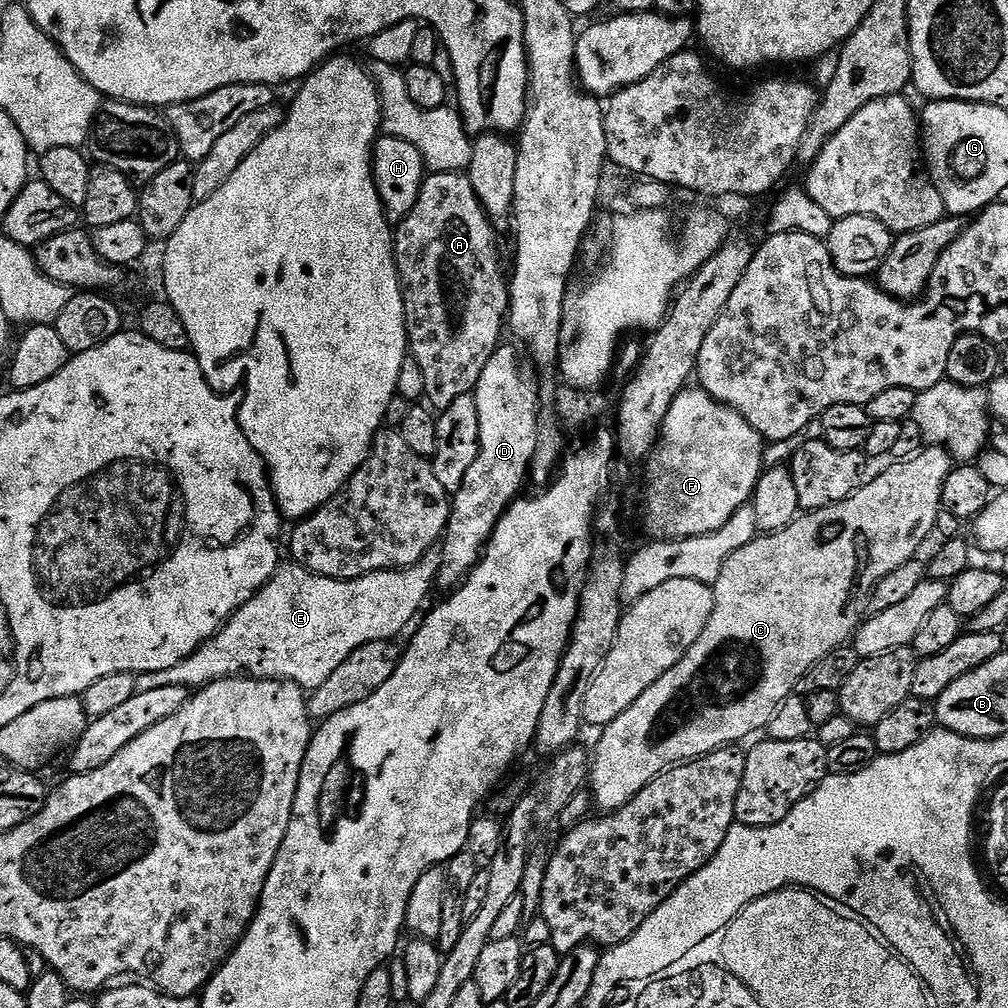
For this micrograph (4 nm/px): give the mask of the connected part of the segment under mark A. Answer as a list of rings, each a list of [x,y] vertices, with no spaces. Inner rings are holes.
[[[434,172],[425,175],[424,185],[418,194],[418,202],[414,202],[414,210],[405,220],[399,221],[394,228],[394,251],[396,253],[396,269],[400,275],[400,286],[404,290],[404,321],[408,331],[408,346],[411,359],[422,366],[422,374],[426,377],[424,395],[427,403],[433,409],[442,410],[454,402],[454,398],[469,395],[475,389],[478,378],[482,378],[482,370],[486,370],[486,362],[501,347],[500,335],[506,332],[506,317],[508,315],[508,286],[506,272],[500,269],[500,248],[496,245],[497,229],[492,227],[480,199],[474,194],[474,186],[468,181],[467,175],[458,172]]]

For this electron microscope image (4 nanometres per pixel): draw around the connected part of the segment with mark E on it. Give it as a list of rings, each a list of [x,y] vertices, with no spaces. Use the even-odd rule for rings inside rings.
[[[431,548],[418,563],[409,568],[391,568],[381,572],[371,572],[353,580],[335,580],[311,572],[309,568],[295,562],[281,563],[276,573],[223,624],[190,658],[178,662],[165,672],[145,672],[136,676],[137,692],[158,690],[158,686],[178,686],[189,690],[199,690],[205,684],[224,680],[227,676],[245,675],[258,680],[289,680],[300,688],[311,690],[322,686],[358,646],[370,642],[397,639],[399,632],[409,631],[408,623],[421,615],[420,607],[431,594],[440,569],[440,548]]]

